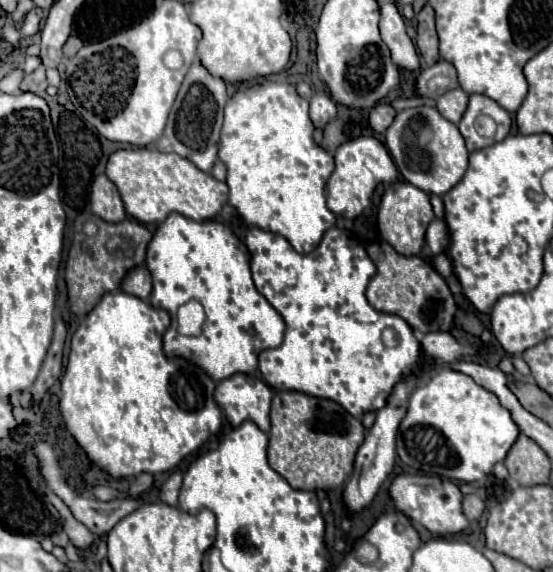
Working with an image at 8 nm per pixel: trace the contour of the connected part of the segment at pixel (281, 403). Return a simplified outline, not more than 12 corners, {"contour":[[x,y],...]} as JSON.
{"contour":[[275,392],[267,458],[295,490],[333,490],[365,438],[359,418]]}

